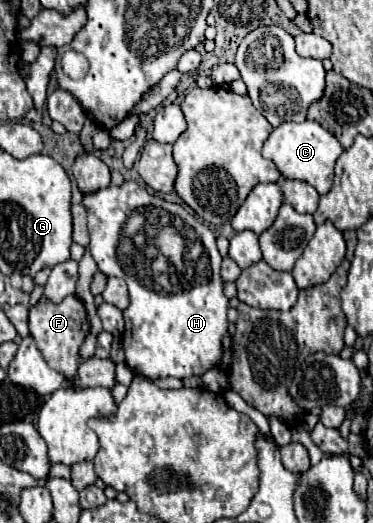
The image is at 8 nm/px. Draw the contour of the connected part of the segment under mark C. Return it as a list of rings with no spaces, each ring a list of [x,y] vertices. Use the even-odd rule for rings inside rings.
[[[304,120],[300,124],[298,122],[280,124],[278,128],[272,130],[262,148],[262,156],[272,160],[284,178],[304,180],[312,184],[318,190],[318,194],[328,194],[328,190],[332,188],[334,164],[342,152],[344,148],[340,146],[338,138],[314,120]]]

